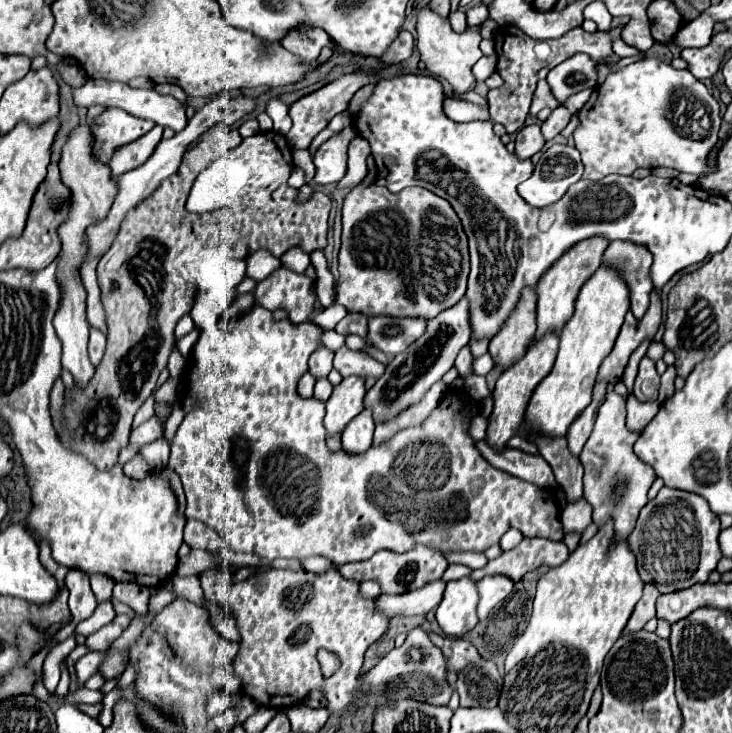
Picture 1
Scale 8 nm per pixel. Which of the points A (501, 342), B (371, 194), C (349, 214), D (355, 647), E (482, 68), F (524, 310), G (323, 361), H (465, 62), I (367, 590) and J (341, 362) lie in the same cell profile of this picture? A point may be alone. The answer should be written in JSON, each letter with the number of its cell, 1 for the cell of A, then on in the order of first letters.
{"A":1,"B":2,"C":2,"D":3,"E":4,"F":1,"G":5,"H":6,"I":7,"J":8}

